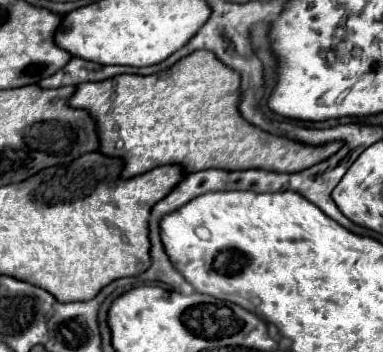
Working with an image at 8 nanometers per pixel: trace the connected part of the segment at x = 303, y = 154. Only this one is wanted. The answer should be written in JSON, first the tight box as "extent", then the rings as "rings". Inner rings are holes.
{"extent":[69,52,343,178],"rings":[[[193,52],[187,58],[173,64],[169,70],[151,76],[121,74],[103,82],[79,84],[77,92],[69,100],[69,106],[83,108],[97,120],[101,140],[99,152],[125,160],[121,178],[133,178],[165,164],[181,164],[187,174],[207,168],[223,170],[263,168],[271,172],[301,172],[305,168],[311,168],[313,164],[331,158],[343,146],[343,142],[339,140],[311,146],[285,136],[269,134],[241,116],[239,110],[241,98],[243,98],[241,78],[237,76],[237,72],[225,68],[225,64],[221,64],[221,60],[213,56],[213,52]]]}

